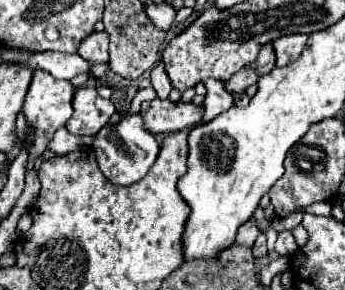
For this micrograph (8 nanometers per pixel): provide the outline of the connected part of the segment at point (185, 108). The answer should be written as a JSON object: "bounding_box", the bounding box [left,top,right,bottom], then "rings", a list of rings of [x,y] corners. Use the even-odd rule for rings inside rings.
{"bounding_box":[140,100,202,134],"rings":[[[152,100],[146,112],[140,112],[144,128],[154,134],[180,132],[182,128],[192,128],[200,124],[202,106],[190,102],[170,102],[170,100]]]}

